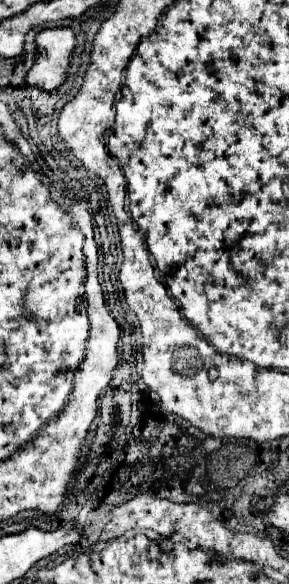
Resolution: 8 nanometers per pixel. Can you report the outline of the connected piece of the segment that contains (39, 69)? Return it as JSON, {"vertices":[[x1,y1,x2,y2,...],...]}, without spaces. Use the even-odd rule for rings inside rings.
{"vertices":[[72,28,42,30,36,36,38,56,30,68,26,82,40,90,56,90,66,82,72,52,76,48,76,36]]}

